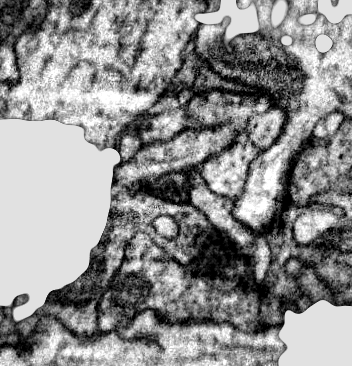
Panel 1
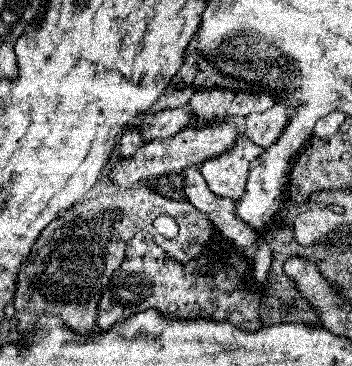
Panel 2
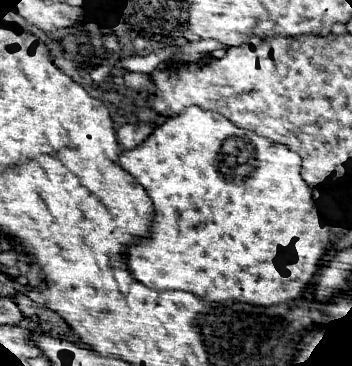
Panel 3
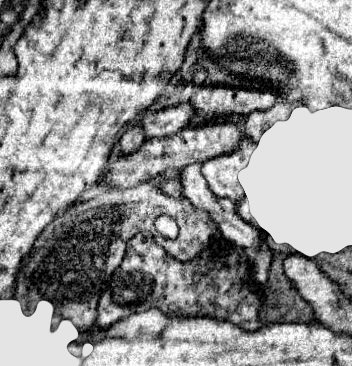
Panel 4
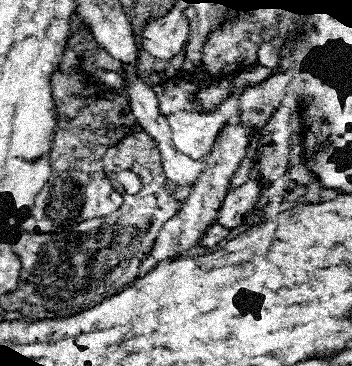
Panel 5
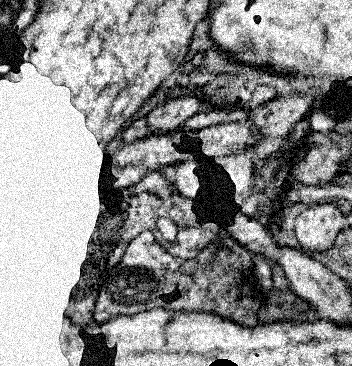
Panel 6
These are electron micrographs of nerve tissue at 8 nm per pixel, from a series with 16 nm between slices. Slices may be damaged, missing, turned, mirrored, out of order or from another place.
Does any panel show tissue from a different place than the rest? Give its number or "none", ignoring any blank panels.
3

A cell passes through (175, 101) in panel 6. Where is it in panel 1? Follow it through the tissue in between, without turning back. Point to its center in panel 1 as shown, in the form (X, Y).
(161, 127)

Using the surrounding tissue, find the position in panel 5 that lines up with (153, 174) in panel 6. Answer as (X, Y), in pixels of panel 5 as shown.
(178, 207)

